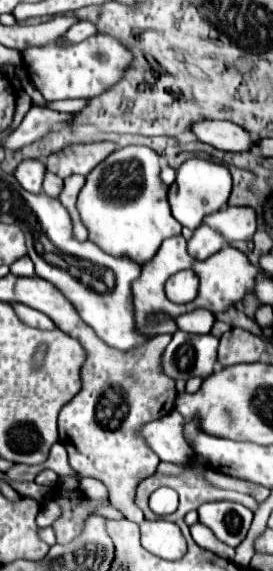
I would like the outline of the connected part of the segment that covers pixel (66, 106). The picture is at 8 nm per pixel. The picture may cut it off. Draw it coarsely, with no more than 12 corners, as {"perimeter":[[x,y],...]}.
{"perimeter":[[50,101],[44,107],[76,113],[80,111],[86,101]]}

